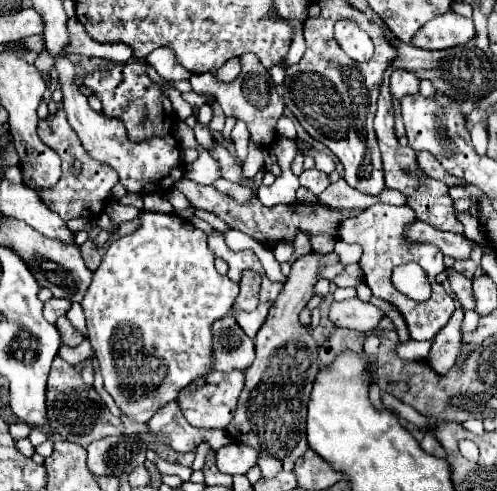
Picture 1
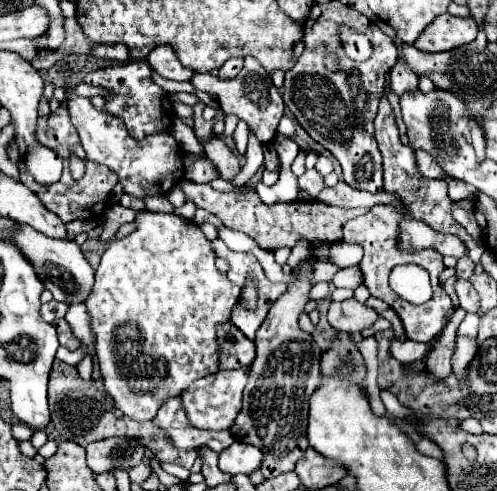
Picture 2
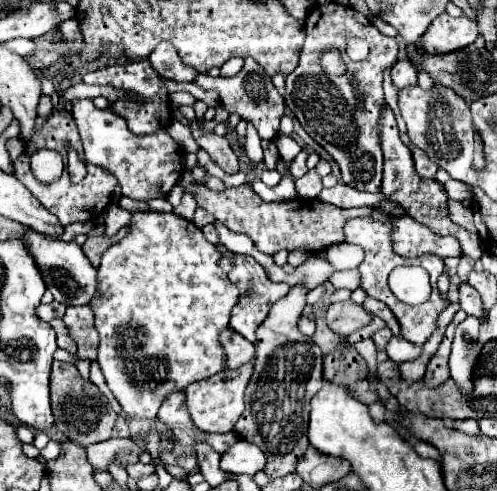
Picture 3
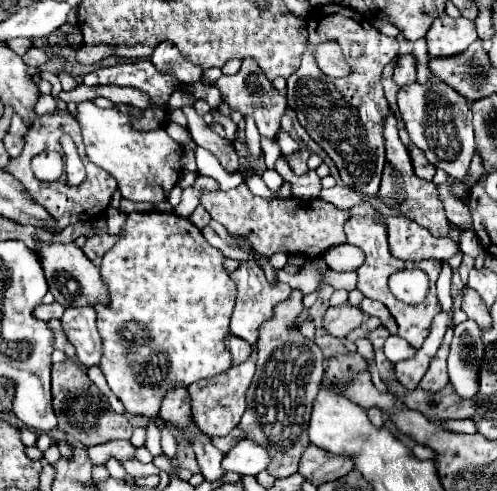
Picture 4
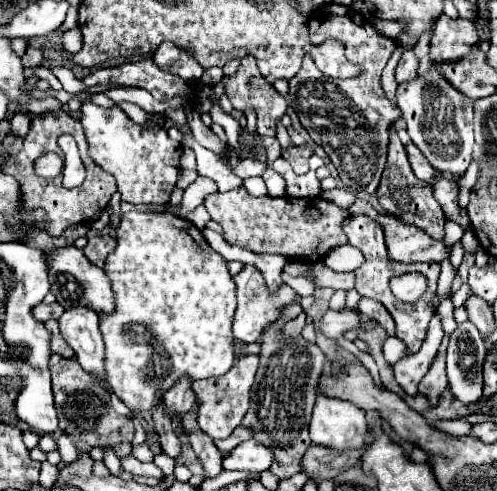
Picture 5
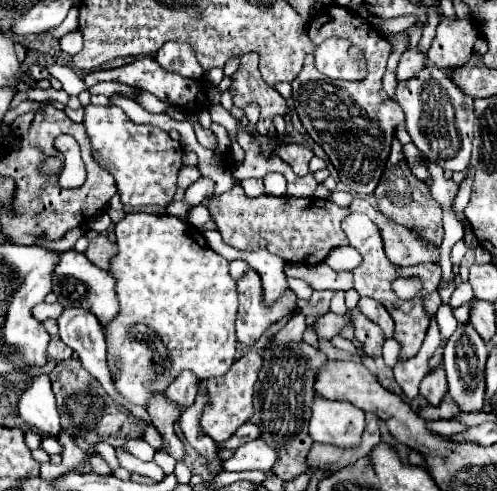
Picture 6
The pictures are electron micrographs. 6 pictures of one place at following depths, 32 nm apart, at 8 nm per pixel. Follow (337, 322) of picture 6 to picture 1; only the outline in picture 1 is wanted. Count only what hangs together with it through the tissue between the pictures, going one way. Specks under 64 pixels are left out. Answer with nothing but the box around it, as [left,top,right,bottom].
[330,298,384,332]

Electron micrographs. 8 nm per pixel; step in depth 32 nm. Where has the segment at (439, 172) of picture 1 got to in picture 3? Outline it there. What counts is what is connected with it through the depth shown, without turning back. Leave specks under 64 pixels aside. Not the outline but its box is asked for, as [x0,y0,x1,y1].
[412,148,438,178]

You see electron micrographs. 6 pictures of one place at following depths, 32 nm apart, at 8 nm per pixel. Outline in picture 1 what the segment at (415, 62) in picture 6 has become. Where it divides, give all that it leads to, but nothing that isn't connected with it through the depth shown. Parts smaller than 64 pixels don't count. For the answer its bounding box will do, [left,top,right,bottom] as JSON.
[390,72,420,100]

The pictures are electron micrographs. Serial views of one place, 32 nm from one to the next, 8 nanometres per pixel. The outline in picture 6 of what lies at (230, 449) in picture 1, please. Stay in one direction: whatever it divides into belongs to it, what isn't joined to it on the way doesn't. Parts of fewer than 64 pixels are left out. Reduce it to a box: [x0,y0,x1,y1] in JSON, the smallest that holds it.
[224,440,276,470]

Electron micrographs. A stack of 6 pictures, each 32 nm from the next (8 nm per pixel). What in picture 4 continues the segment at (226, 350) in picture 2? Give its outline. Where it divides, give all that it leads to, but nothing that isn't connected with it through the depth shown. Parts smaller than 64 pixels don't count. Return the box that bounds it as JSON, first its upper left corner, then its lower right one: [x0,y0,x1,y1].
[224,334,254,366]

